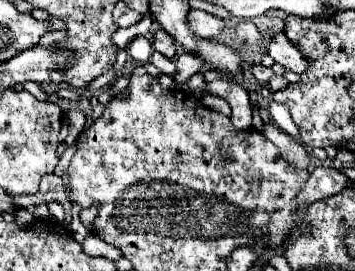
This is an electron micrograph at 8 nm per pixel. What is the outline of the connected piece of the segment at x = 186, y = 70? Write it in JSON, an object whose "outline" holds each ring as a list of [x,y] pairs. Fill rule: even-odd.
{"outline":[[[189,53],[179,55],[175,63],[177,63],[177,73],[173,75],[173,79],[175,79],[177,83],[185,83],[193,73],[201,71],[203,65],[205,65],[205,63],[201,63],[201,59],[197,59],[195,55],[189,55]]]}

